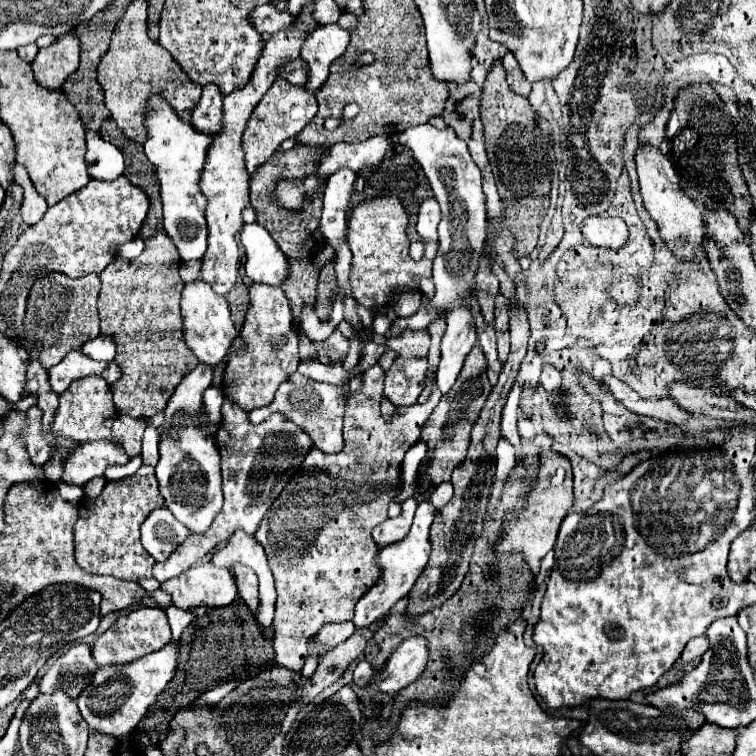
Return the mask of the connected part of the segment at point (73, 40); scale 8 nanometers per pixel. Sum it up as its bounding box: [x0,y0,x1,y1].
[31,31,79,91]

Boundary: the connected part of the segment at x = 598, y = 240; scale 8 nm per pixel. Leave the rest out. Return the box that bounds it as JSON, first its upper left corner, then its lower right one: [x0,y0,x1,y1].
[581,217,629,249]

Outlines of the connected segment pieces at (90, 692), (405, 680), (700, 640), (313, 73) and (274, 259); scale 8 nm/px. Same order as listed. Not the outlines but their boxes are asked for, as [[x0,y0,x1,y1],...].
[[77,639,179,739],[353,635,429,693],[679,635,709,663],[301,25,351,93],[241,225,291,287]]

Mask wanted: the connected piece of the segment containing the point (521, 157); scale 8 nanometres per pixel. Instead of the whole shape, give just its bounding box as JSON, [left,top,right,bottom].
[481,59,555,257]

